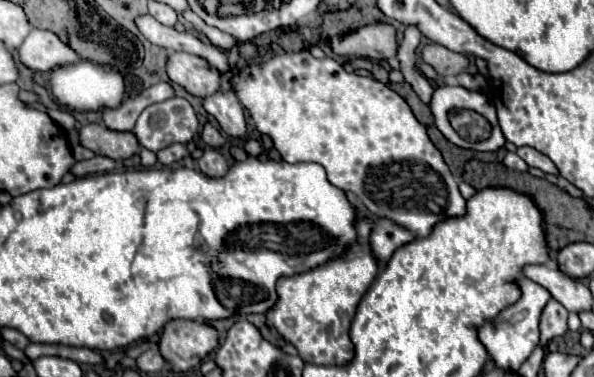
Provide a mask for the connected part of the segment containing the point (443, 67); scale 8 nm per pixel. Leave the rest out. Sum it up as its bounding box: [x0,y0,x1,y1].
[423,43,469,77]

